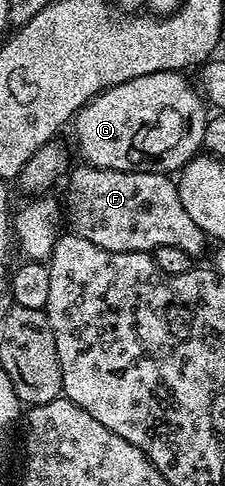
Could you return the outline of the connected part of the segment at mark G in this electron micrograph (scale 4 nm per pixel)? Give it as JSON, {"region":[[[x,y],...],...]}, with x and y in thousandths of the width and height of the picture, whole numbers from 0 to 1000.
{"region":[[[827,148],[791,150],[684,150],[680,154],[627,154],[609,163],[573,163],[556,171],[538,171],[520,179],[484,179],[458,191],[436,191],[422,202],[387,210],[324,243],[324,259],[333,257],[333,282],[351,298],[351,315],[373,323],[364,327],[391,342],[413,346],[493,346],[502,352],[547,354],[680,354],[729,356],[747,360],[791,358],[813,342],[844,335],[889,309],[902,307],[902,288],[911,286],[911,261],[929,247],[924,210],[911,206],[898,189],[858,173]]]}

